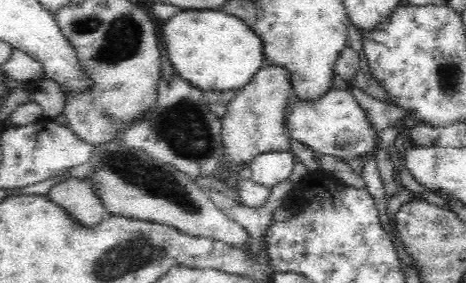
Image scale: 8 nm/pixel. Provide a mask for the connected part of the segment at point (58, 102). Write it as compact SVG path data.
M45 75L32 85L31 99L41 106L44 117L53 119L64 112L66 97L59 84Z

